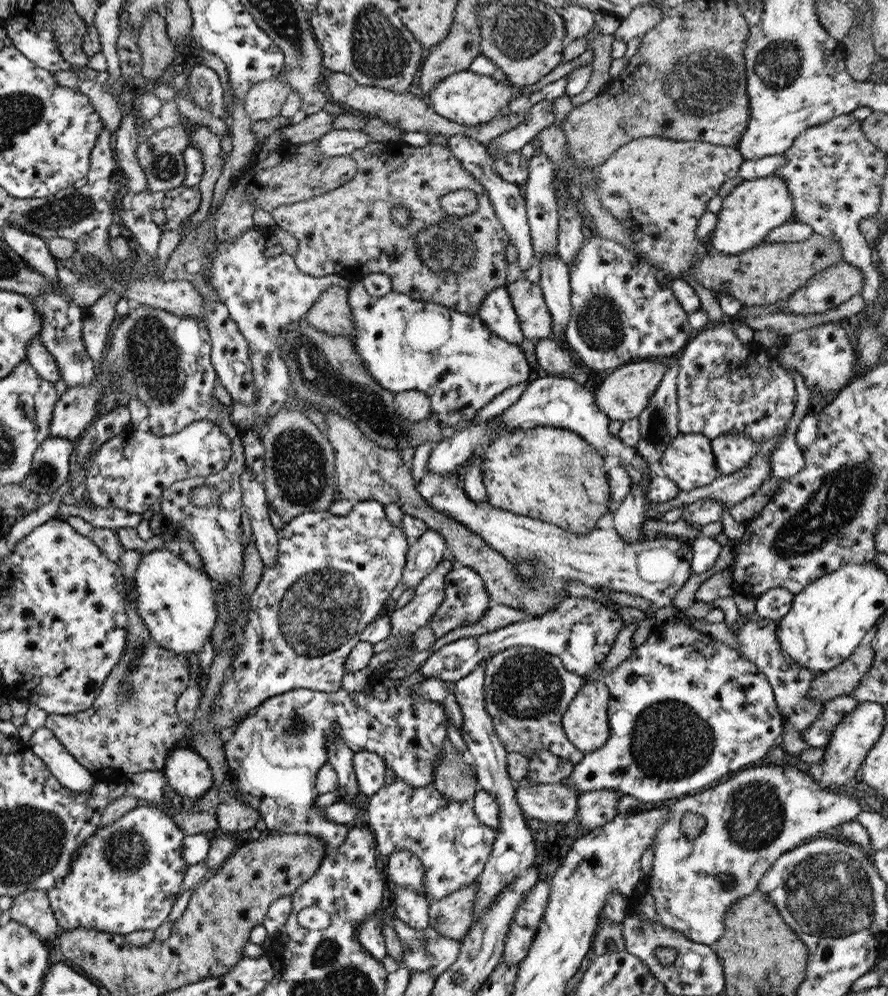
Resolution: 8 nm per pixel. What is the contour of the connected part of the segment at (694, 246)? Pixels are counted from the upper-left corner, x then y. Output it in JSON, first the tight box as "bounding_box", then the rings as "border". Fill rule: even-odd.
{"bounding_box":[596,136,744,279],"border":[[[648,136],[628,141],[617,149],[596,168],[599,182],[596,192],[599,200],[632,235],[637,250],[648,255],[656,267],[662,269],[671,279],[681,278],[681,274],[702,257],[707,255],[702,239],[696,239],[696,227],[707,204],[717,195],[724,182],[739,174],[744,157],[736,146],[722,147],[698,140],[672,140],[658,136]]]}

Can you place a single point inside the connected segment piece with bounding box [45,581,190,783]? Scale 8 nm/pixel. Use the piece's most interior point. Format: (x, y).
(130, 728)

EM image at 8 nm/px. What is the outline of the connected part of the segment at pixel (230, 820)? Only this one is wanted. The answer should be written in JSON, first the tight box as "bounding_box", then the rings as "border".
{"bounding_box":[215,796,261,834],"border":[[[236,796],[219,803],[215,809],[215,815],[219,832],[238,834],[255,828],[254,825],[261,818],[257,808],[245,805],[245,802],[236,798]]]}

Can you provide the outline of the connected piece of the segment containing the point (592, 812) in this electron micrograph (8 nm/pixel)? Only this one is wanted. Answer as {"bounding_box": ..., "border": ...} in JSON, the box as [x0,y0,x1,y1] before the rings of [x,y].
{"bounding_box":[577,790,621,830],"border":[[[594,790],[578,794],[577,818],[583,830],[603,827],[617,814],[616,806],[621,794],[619,790]]]}

